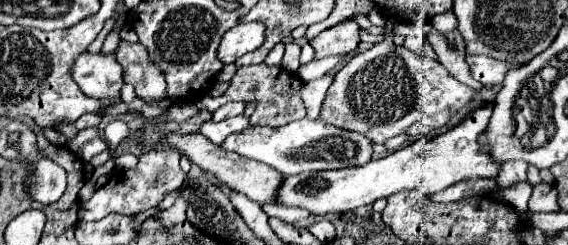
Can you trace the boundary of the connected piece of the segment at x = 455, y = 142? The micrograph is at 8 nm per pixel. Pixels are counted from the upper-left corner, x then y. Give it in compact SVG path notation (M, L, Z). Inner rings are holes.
M491 107L477 109L463 123L449 129L431 141L415 141L379 161L371 161L363 167L341 169L341 171L319 171L319 173L297 173L285 177L277 189L275 205L301 207L311 215L347 213L361 205L375 203L381 197L389 197L403 189L417 189L419 193L433 195L457 181L477 179L477 177L497 177L499 163L493 163L485 147L479 147L477 135L485 131L489 123Z

